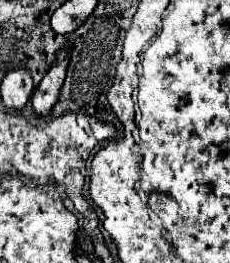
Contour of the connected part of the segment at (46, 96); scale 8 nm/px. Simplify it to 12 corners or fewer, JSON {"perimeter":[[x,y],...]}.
{"perimeter":[[58,52],[56,64],[34,90],[36,116],[50,114],[58,102],[68,52]]}

